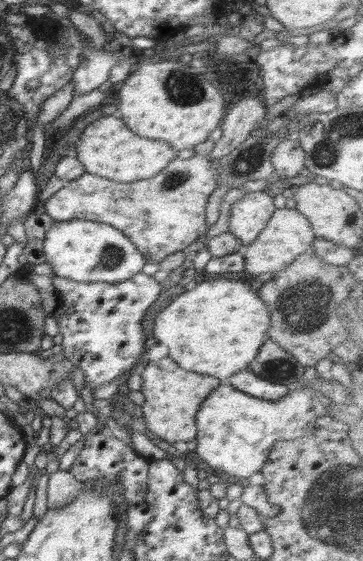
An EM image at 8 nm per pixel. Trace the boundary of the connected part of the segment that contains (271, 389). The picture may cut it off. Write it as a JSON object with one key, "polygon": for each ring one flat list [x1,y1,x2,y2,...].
{"polygon":[[248,368,228,377,225,383,254,398,268,401,281,400,289,392,288,386,266,381]]}

